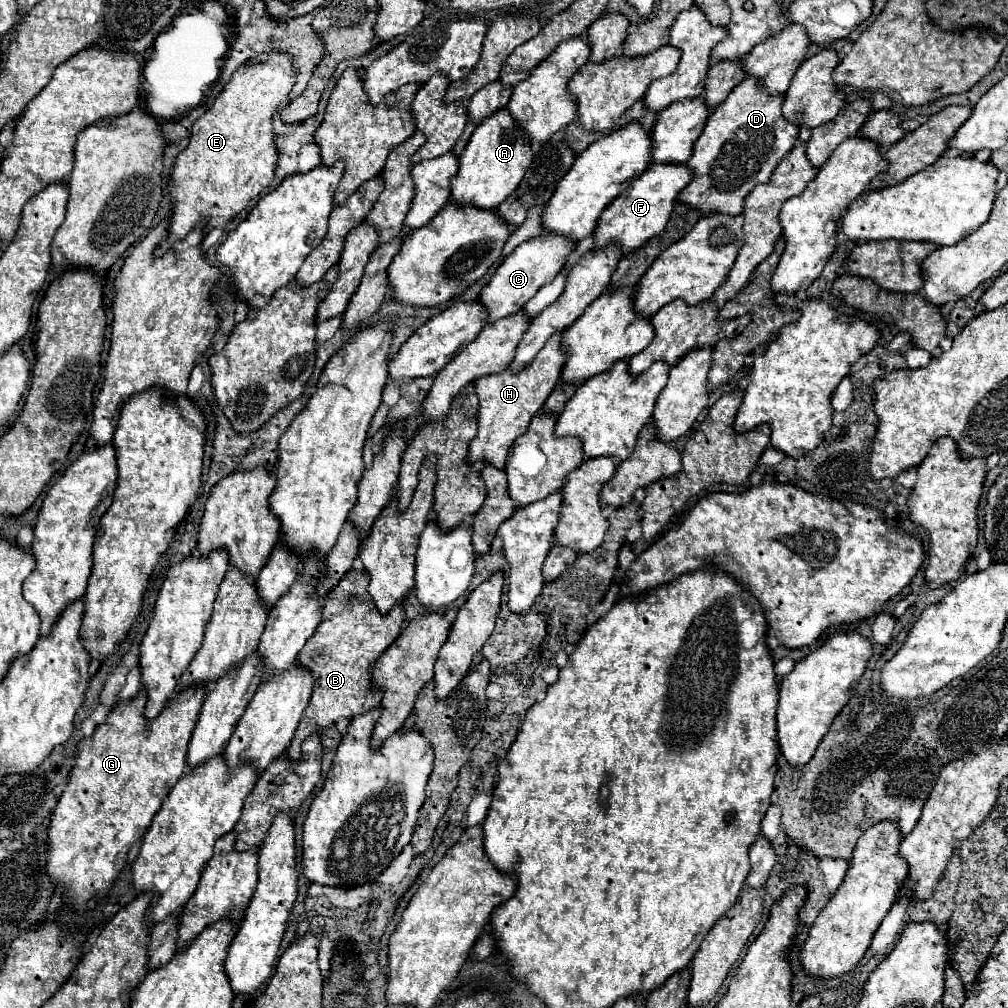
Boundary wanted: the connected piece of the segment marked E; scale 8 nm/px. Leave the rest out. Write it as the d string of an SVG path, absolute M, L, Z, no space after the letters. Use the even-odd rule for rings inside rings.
M271 51L267 53L267 59L263 61L247 61L243 63L229 79L225 89L217 95L215 103L203 113L191 129L191 139L189 145L177 155L171 179L169 179L169 193L173 201L173 217L169 225L169 237L165 243L175 243L177 239L183 239L191 227L197 223L205 221L207 227L205 231L211 231L233 217L239 215L247 207L247 203L255 197L261 195L263 189L267 189L273 181L277 161L279 161L279 151L275 145L273 137L273 115L277 113L279 105L287 99L291 93L293 85L297 81L297 73L293 67L293 61L287 53Z

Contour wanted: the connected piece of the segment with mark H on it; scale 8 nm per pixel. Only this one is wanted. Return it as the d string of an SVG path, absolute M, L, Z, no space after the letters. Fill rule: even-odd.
M563 331L551 335L545 347L537 353L537 357L519 373L511 373L511 369L505 369L501 373L493 373L477 381L477 395L481 407L477 415L479 433L471 441L467 457L471 463L489 461L499 469L505 467L505 459L511 451L513 441L527 431L531 419L541 411L543 403L547 401L561 377L561 369L565 365L565 355L561 353L561 337Z

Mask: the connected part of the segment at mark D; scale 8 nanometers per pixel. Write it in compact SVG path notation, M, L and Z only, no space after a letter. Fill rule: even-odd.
M747 77L739 87L735 87L729 97L715 107L711 113L703 135L697 139L695 149L687 165L695 171L695 179L679 193L679 201L687 203L693 209L705 211L705 213L727 213L727 215L739 215L745 205L745 197L761 183L767 183L773 169L779 165L779 161L791 151L791 147L799 139L799 125L791 123L781 113L783 95L771 95L757 77Z

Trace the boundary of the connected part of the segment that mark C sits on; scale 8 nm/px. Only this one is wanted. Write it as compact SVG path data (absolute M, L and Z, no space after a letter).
M541 233L525 243L521 243L495 271L491 281L481 291L481 303L485 305L489 313L489 323L495 319L507 317L511 313L517 313L543 285L551 283L551 279L557 277L557 273L565 267L567 257L577 247L577 243L569 241L563 235L555 233Z

